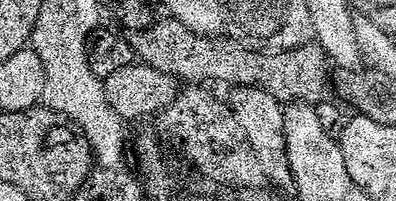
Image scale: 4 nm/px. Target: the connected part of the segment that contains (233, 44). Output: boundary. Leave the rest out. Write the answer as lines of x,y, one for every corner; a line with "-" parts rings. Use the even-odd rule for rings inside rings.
172,17
162,18
146,31
128,36
138,60
152,67
158,76
184,81
189,85
226,83
229,89
258,87
274,95
282,105
316,105
329,95
329,54
316,41
304,43
299,49
270,53
247,49
232,37
201,36

